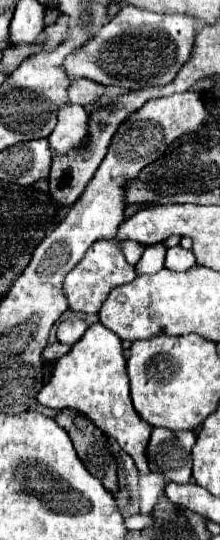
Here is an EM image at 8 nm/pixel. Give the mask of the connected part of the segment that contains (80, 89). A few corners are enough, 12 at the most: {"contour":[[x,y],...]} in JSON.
{"contour":[[72,79],[70,103],[90,105],[102,87],[88,79]]}

